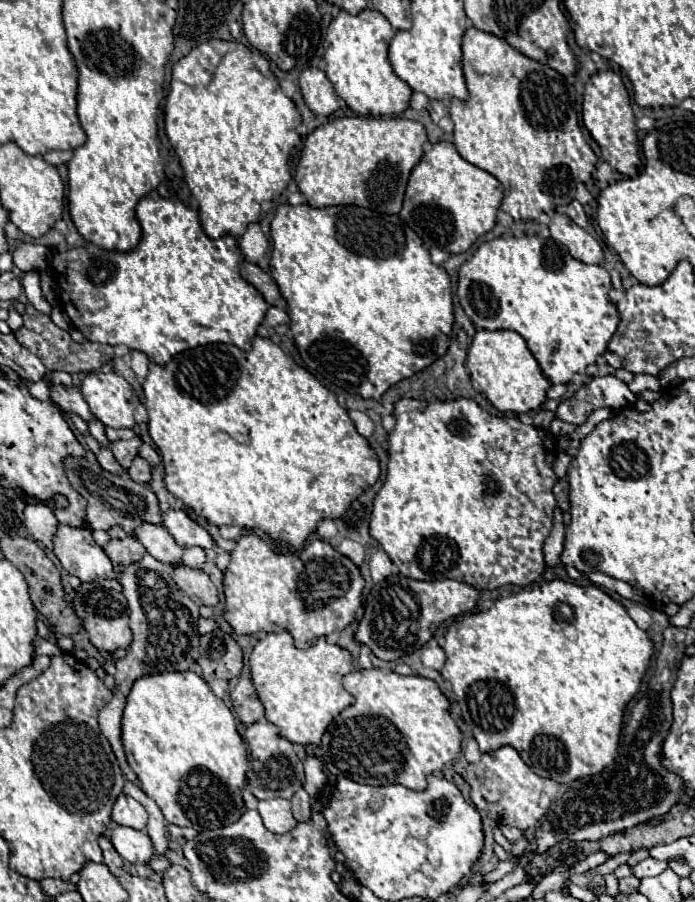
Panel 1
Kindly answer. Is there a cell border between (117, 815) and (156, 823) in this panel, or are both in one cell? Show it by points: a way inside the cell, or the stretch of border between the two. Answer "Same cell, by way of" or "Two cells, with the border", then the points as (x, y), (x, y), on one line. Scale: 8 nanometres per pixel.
Two cells, with the border (123, 793), (127, 794), (128, 796), (132, 796), (132, 798), (135, 798), (137, 802), (140, 802), (144, 806), (149, 816), (149, 820), (146, 827)

